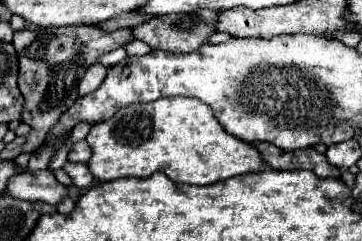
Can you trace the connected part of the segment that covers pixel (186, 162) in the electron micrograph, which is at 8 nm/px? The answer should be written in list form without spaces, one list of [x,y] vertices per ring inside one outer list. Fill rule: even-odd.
[[[181,96],[125,106],[115,118],[91,126],[87,142],[93,148],[89,170],[101,182],[125,176],[147,178],[161,170],[175,182],[205,186],[265,168],[259,152],[251,144],[227,134],[215,122],[213,110],[207,104]]]

